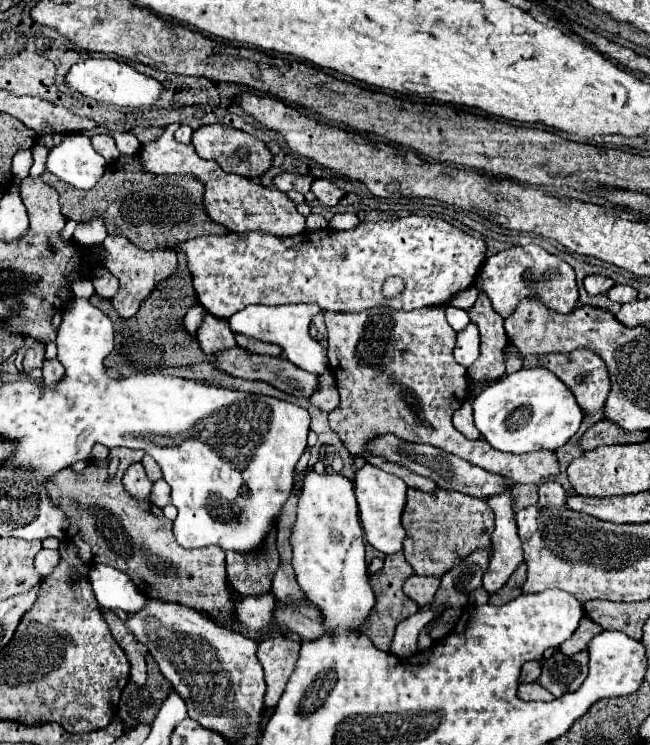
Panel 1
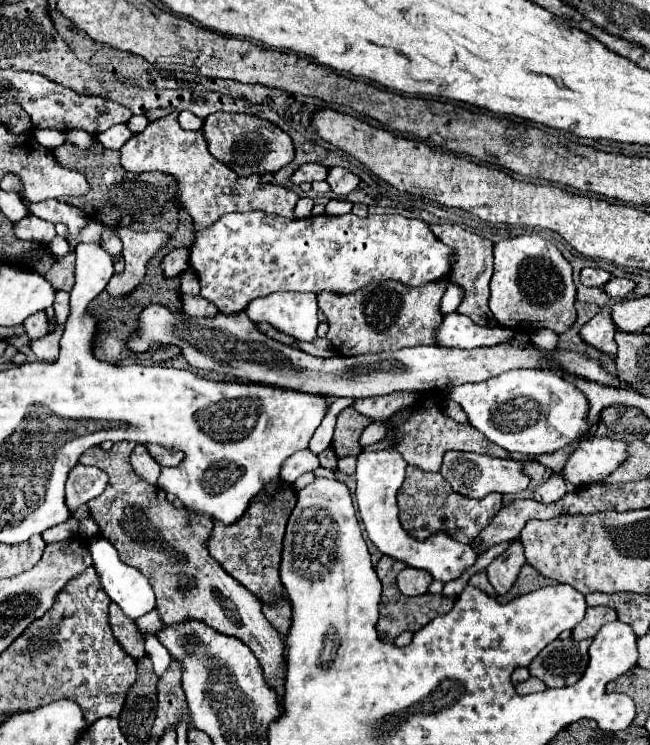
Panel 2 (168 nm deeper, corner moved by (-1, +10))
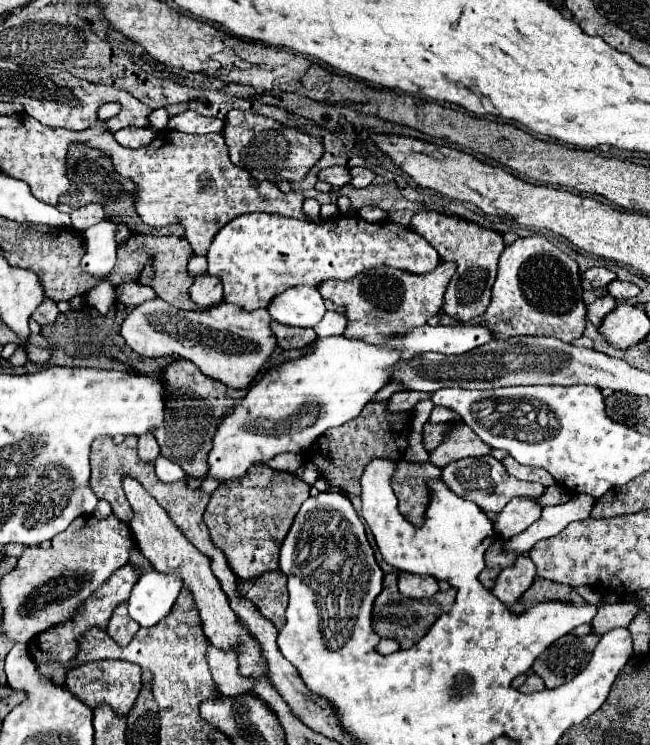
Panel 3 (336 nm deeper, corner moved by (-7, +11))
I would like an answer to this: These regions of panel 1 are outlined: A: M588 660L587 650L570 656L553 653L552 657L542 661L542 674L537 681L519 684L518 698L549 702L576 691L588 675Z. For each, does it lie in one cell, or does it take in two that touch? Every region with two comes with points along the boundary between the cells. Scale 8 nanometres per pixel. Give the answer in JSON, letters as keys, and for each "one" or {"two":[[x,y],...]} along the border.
{"A":{"two":[[537,682],[546,688],[555,697]]}}

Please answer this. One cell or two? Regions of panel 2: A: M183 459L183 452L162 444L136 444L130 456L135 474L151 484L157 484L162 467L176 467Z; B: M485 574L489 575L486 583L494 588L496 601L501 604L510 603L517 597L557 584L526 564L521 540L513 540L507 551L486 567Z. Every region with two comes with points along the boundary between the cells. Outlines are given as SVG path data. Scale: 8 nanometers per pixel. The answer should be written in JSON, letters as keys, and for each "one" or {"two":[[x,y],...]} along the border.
{"A":{"two":[[146,444],[145,446],[149,454],[162,466]]},"B":{"two":[[525,563],[509,590],[495,596]]}}

